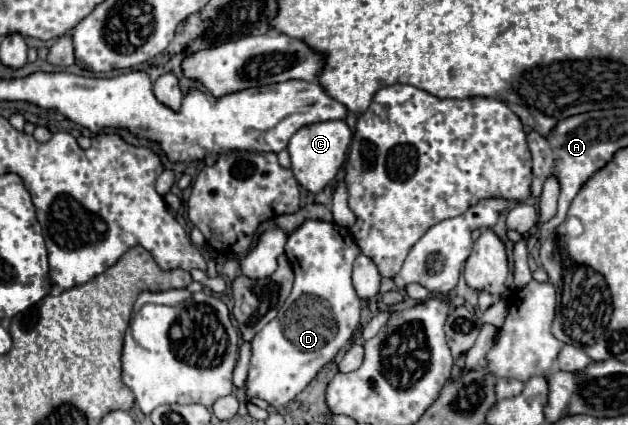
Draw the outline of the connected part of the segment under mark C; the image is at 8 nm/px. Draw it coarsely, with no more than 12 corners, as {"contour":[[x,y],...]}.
{"contour":[[343,120],[303,126],[289,140],[291,170],[311,194],[343,166]]}

